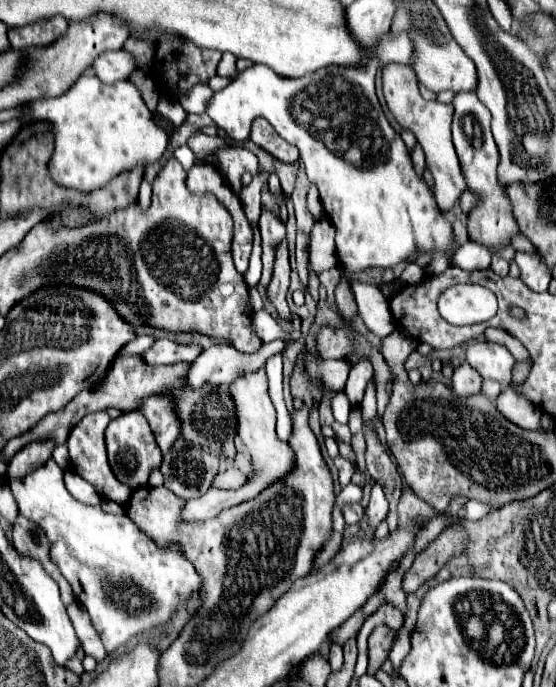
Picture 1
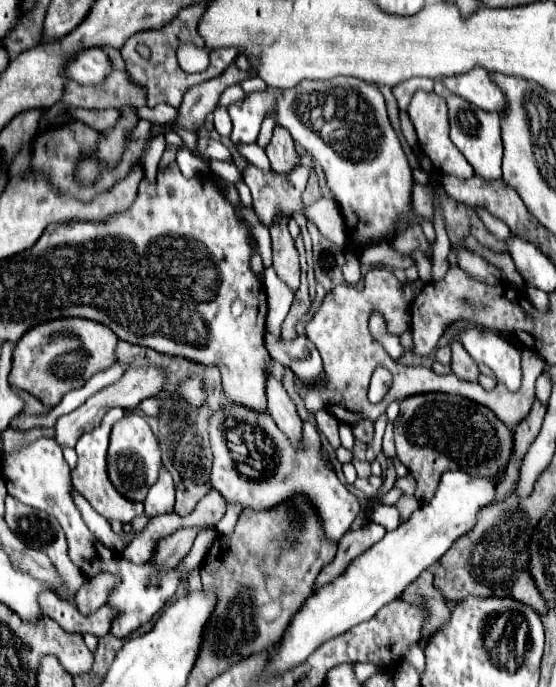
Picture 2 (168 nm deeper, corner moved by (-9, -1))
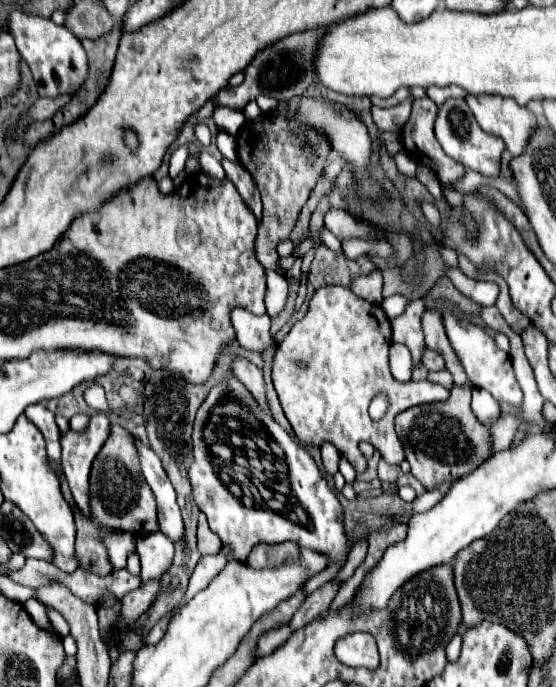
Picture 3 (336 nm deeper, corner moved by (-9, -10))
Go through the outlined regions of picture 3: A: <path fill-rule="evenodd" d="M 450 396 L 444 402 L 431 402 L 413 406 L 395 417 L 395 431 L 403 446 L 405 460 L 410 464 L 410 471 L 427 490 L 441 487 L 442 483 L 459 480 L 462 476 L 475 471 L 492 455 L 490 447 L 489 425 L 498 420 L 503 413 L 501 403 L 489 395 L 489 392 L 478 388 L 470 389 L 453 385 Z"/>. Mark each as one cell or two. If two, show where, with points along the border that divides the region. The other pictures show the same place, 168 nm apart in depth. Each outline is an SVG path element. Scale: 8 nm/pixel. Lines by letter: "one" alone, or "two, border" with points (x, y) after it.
A: two, border (472, 389), (469, 407), (475, 417), (481, 423), (488, 426)

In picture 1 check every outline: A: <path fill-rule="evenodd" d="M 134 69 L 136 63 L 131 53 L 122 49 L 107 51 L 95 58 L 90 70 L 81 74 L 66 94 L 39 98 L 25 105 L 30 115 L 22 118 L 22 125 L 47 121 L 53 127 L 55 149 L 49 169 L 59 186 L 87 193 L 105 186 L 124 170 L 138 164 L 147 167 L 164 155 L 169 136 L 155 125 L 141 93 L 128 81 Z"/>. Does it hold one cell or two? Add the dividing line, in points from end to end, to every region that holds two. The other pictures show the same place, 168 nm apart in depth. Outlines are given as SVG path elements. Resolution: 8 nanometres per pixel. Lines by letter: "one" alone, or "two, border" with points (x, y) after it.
A: two, border (90, 69), (101, 81), (108, 84), (120, 79), (127, 79)

